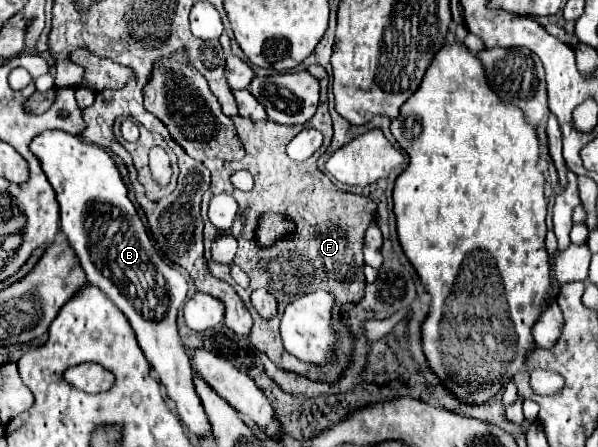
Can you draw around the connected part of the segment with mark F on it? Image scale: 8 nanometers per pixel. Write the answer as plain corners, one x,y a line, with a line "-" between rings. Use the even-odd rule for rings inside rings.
310,66
308,72
318,78
320,82
320,106
318,112
304,124
304,126
282,126
272,120
246,120
242,116
234,116
234,126
238,130
238,136
244,144
246,156
240,162
220,162
220,160
210,160
212,162
212,182
208,192
204,194
202,200
202,218
206,218
206,204
214,194
226,192
234,196
240,202
242,212
246,210
246,222
236,222
234,228
230,228
230,234
238,240
238,252
234,256
234,264
244,268
252,280
250,288
240,288
232,276
230,276
230,266
220,264
212,260
210,256
210,246
212,240
218,236
216,228
206,224
204,228
204,246
206,246
206,260
208,268
214,276
222,278
224,282
230,282
234,290
240,294
244,304
250,306
250,294
256,288
266,288
278,300
294,300
294,296
304,296
314,290
326,290
326,292
340,292
344,296
344,304
360,304
364,298
364,256
362,256
362,242
368,226
376,220
376,204
358,194
342,192
332,184
332,180
318,170
316,156
306,160
306,162
292,162
286,156
286,146
288,142
302,130
302,128
316,128
324,132
324,142
332,142
332,120
328,112
328,74
322,66
-
234,170
248,170
254,176
254,188
250,192
240,192
238,188
232,186
230,176
-
266,212
282,212
292,222
296,224
296,232
292,238
284,240
280,246
272,248
262,248
254,240
252,232
258,224
258,218

